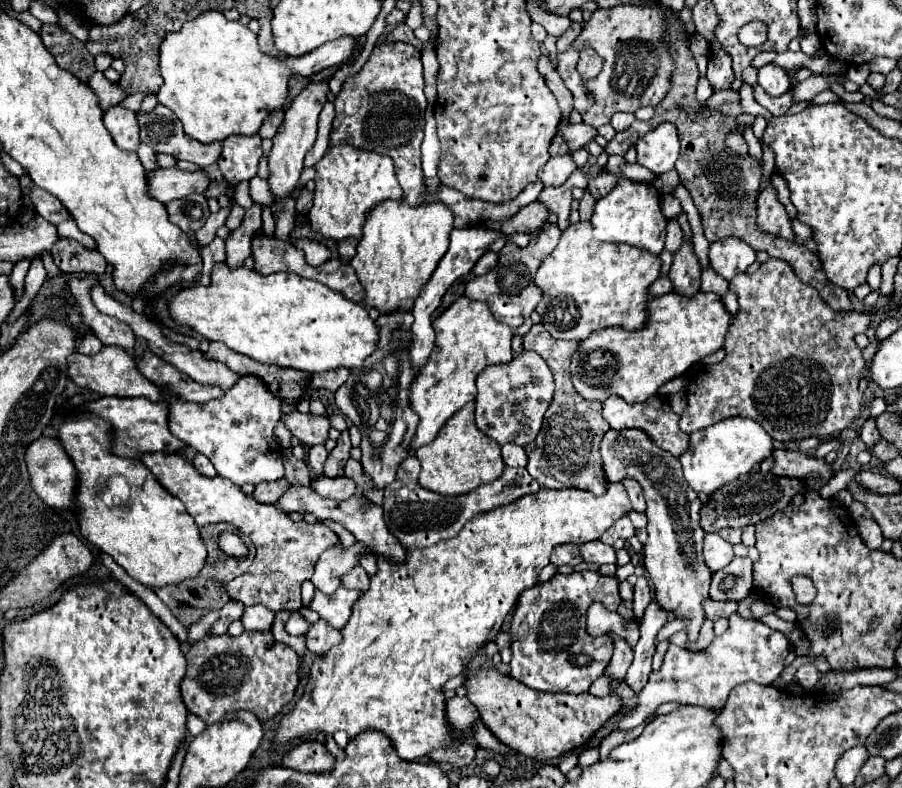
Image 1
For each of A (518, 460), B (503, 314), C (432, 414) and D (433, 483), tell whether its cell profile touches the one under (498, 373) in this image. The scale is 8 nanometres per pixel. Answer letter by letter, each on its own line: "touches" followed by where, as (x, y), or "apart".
A: touches (513, 443)
B: apart
C: touches (483, 369)
D: touches (481, 430)

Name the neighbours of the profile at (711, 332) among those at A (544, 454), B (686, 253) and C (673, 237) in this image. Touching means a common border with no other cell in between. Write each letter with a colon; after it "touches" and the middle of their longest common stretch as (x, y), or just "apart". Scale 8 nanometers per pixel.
A: touches (573, 383)
B: touches (685, 295)
C: apart

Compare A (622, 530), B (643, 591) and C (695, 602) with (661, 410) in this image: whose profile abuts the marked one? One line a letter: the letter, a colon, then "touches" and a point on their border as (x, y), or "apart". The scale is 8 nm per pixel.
A: apart
B: apart
C: touches (649, 438)

